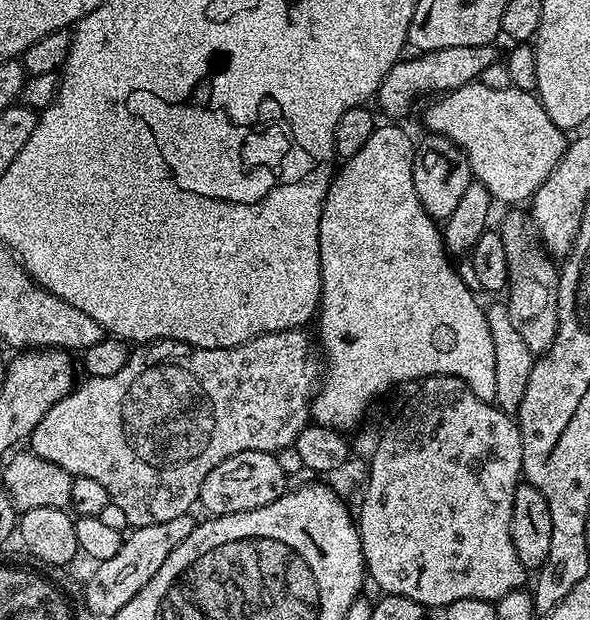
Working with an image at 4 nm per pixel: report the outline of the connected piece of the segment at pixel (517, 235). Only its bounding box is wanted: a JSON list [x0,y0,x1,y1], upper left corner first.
[500,209,558,357]

